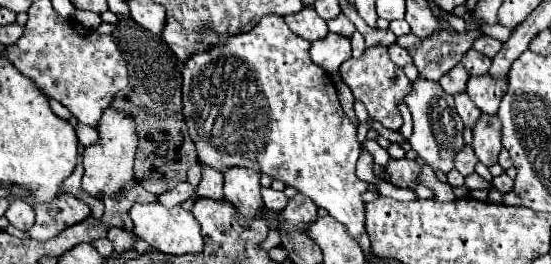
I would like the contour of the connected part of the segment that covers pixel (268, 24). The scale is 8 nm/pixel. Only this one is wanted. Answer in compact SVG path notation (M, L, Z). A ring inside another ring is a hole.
M263 16L249 32L235 34L235 36L231 36L227 40L227 44L215 46L215 50L207 50L203 54L193 54L185 62L185 66L183 66L183 116L185 116L189 136L193 140L193 144L195 144L195 148L197 148L199 164L213 166L219 172L223 172L223 170L227 170L231 166L241 166L241 168L251 168L251 170L255 170L259 174L267 174L273 180L281 180L285 186L293 186L297 192L309 196L319 208L325 208L357 240L359 234L365 232L365 204L361 200L361 194L367 192L367 184L361 182L355 176L355 162L357 162L357 158L361 154L361 144L357 140L357 126L343 112L343 108L341 108L341 104L337 100L337 90L335 90L335 84L333 84L331 76L321 66L311 62L309 48L311 48L311 42L307 42L301 36L293 34L281 16Z

